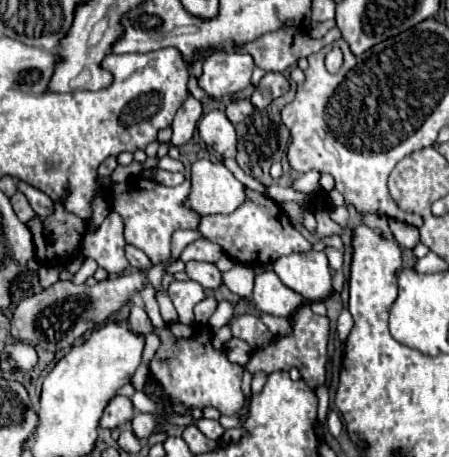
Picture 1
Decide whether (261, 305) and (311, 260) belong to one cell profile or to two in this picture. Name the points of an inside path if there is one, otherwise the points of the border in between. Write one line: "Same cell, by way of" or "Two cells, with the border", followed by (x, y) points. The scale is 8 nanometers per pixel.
Two cells, with the border (272, 269), (286, 287), (305, 297), (308, 303)

